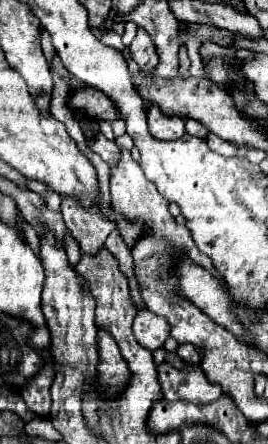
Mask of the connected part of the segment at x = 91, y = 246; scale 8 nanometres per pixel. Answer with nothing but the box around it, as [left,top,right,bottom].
[61,198,115,254]

